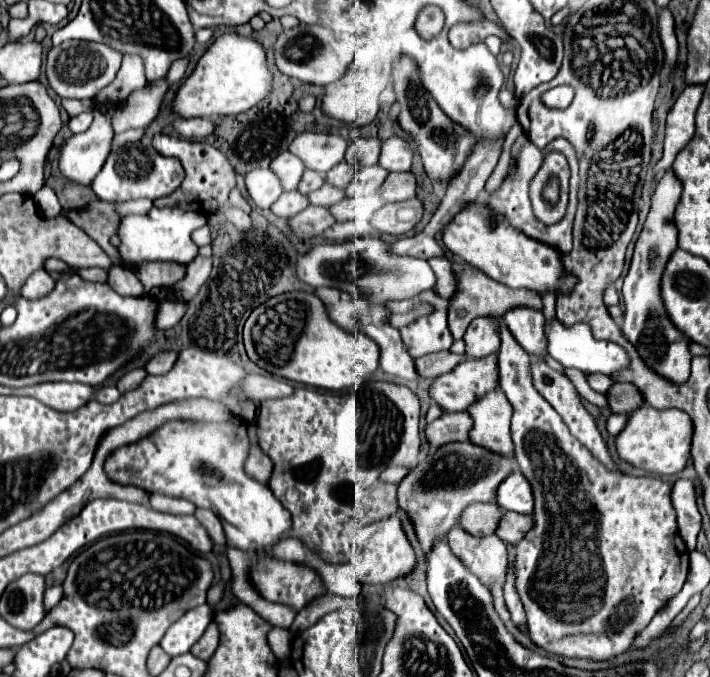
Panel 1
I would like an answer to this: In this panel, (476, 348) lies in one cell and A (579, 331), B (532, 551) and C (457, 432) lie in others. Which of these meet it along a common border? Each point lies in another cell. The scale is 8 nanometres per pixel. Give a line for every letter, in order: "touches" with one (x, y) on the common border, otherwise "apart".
A: apart
B: touches (497, 334)
C: apart

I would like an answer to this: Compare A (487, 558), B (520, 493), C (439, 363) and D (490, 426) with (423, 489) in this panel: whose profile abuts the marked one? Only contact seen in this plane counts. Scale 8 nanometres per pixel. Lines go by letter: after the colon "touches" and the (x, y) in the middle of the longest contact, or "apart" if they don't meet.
A: touches (448, 531)
B: touches (500, 483)
C: apart
D: touches (489, 450)

